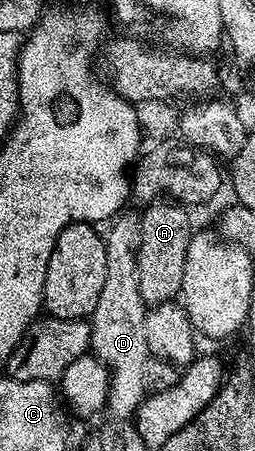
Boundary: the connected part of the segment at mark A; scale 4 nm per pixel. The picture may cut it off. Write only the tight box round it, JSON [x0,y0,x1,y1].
[136,202,194,305]

